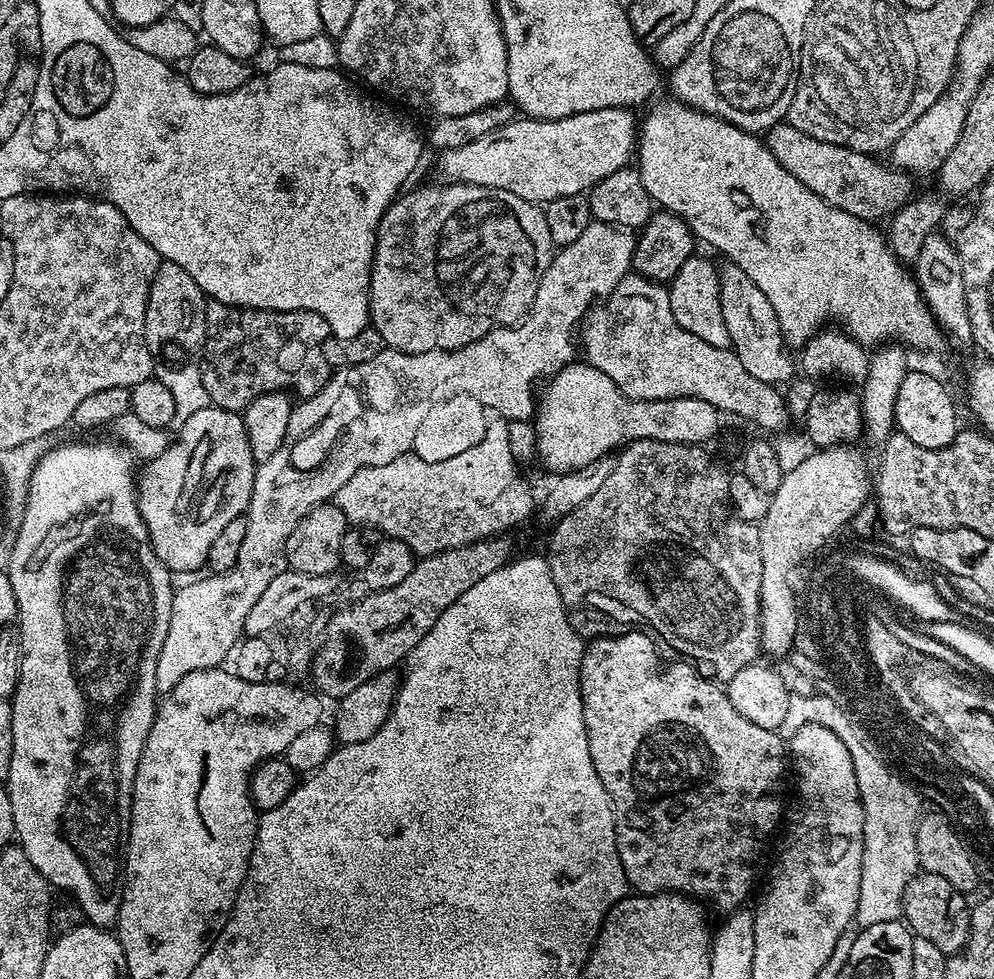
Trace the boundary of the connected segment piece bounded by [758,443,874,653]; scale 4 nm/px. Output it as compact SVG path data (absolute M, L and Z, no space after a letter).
M847 443L837 444L831 448L823 448L808 454L804 461L795 468L785 471L778 490L768 497L768 509L760 519L760 541L762 542L762 601L764 601L764 631L765 641L761 649L765 653L774 649L787 647L792 637L793 611L791 592L788 588L788 572L796 564L808 556L812 549L823 552L829 547L828 543L840 532L843 524L851 525L857 514L869 503L874 492L874 476L868 473L868 460Z

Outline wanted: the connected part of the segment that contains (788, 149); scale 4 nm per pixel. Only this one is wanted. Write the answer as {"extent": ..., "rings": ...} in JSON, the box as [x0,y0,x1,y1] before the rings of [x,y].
{"extent":[766,122,913,222],"rings":[[[781,122],[769,128],[766,133],[766,143],[774,154],[774,158],[778,158],[778,162],[782,162],[782,166],[786,166],[786,171],[794,174],[794,178],[798,178],[798,182],[802,182],[806,190],[814,190],[814,194],[818,194],[818,198],[822,198],[827,204],[838,210],[846,210],[846,214],[854,214],[854,218],[859,220],[880,222],[876,220],[882,219],[883,216],[884,219],[891,217],[893,212],[899,211],[904,204],[913,199],[913,177],[887,163],[879,164],[876,161],[879,159],[875,155],[855,152],[846,146],[834,146],[834,142],[818,142],[818,138],[810,138],[810,134],[802,134],[802,130],[798,130],[787,122]]]}

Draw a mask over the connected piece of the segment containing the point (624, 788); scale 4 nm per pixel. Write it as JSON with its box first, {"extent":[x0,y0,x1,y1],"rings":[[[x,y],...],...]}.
{"extent":[580,630,786,914],"rings":[[[644,630],[618,633],[616,636],[597,636],[593,639],[585,647],[582,658],[580,693],[584,703],[586,738],[590,742],[590,758],[594,758],[594,770],[598,770],[598,778],[602,786],[606,786],[612,811],[616,814],[616,845],[629,885],[640,894],[675,892],[689,898],[699,898],[701,901],[709,900],[722,912],[721,914],[733,913],[739,909],[745,903],[743,900],[752,892],[752,883],[756,880],[756,863],[759,862],[768,839],[775,832],[777,835],[786,812],[786,807],[784,808],[786,744],[779,731],[771,732],[762,726],[754,726],[750,718],[742,718],[742,714],[734,710],[727,691],[717,681],[707,680],[691,664],[661,656],[656,649],[656,641]]]}

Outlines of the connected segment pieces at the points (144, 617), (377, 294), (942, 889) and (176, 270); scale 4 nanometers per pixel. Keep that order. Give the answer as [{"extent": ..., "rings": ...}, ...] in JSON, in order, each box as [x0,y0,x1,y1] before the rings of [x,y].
[{"extent":[6,442,174,929],"rings":[[[113,442],[114,444],[60,444],[49,447],[48,451],[38,462],[33,471],[32,480],[28,484],[27,504],[25,506],[25,517],[22,518],[21,528],[18,530],[17,542],[14,543],[13,554],[10,557],[9,566],[7,569],[8,577],[10,578],[10,586],[14,590],[14,598],[16,599],[16,614],[18,617],[18,631],[20,634],[20,645],[22,646],[22,662],[20,663],[20,681],[16,687],[16,692],[10,697],[10,703],[13,710],[14,722],[14,750],[10,758],[10,770],[6,787],[8,797],[10,798],[10,806],[14,810],[14,826],[16,827],[15,839],[18,841],[18,847],[26,854],[26,858],[30,858],[30,862],[34,862],[34,868],[42,874],[42,878],[48,880],[49,885],[53,889],[61,888],[64,892],[69,892],[74,899],[80,903],[80,908],[84,911],[84,916],[89,925],[93,928],[111,929],[116,923],[118,914],[120,913],[120,903],[122,902],[122,877],[124,874],[124,853],[128,847],[128,831],[130,830],[130,814],[132,813],[132,795],[134,794],[134,782],[138,774],[138,762],[142,758],[142,750],[146,746],[146,734],[150,734],[150,726],[156,721],[156,710],[158,707],[158,693],[156,691],[156,675],[158,674],[158,658],[162,652],[162,644],[166,639],[166,630],[170,622],[170,610],[172,609],[172,593],[174,591],[173,573],[169,572],[165,564],[160,561],[158,554],[152,548],[150,542],[150,534],[146,530],[146,522],[140,513],[140,505],[138,503],[138,480],[132,476],[132,462],[134,456],[124,444]]]},{"extent":[368,182,554,354],"rings":[[[439,182],[428,184],[425,188],[416,188],[413,192],[405,191],[392,201],[386,214],[380,219],[376,231],[376,249],[372,259],[372,281],[368,287],[368,314],[371,327],[376,327],[378,335],[384,339],[387,347],[406,354],[422,354],[423,352],[453,352],[465,348],[470,342],[482,338],[495,328],[515,325],[524,319],[532,308],[534,298],[538,294],[538,286],[542,282],[542,274],[550,266],[554,255],[554,245],[550,238],[550,226],[546,226],[544,208],[539,204],[526,202],[526,198],[518,198],[518,194],[510,194],[506,190],[458,184],[455,182]]]},{"extent":[903,872,971,957],"rings":[[[920,872],[904,888],[903,923],[907,924],[919,939],[934,942],[934,946],[938,946],[938,950],[942,950],[947,957],[963,952],[964,947],[968,945],[968,935],[971,932],[967,926],[969,910],[970,904],[966,896],[954,886],[950,886],[950,882],[936,879],[936,874]]]},{"extent":[144,260,209,349],"rings":[[[169,260],[161,262],[154,274],[154,282],[150,282],[150,294],[146,302],[146,322],[144,336],[149,345],[177,344],[180,348],[203,349],[208,341],[206,326],[206,310],[209,299],[204,291],[182,270],[182,266],[174,266]]]}]

